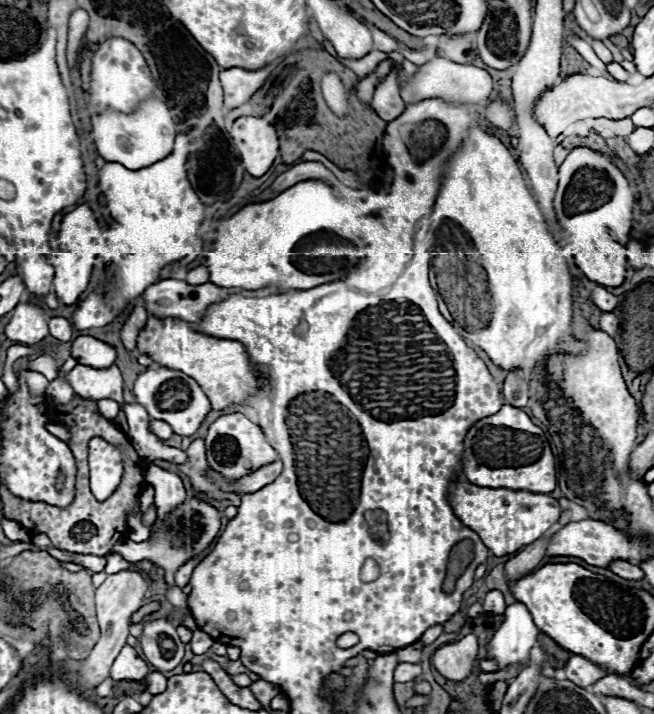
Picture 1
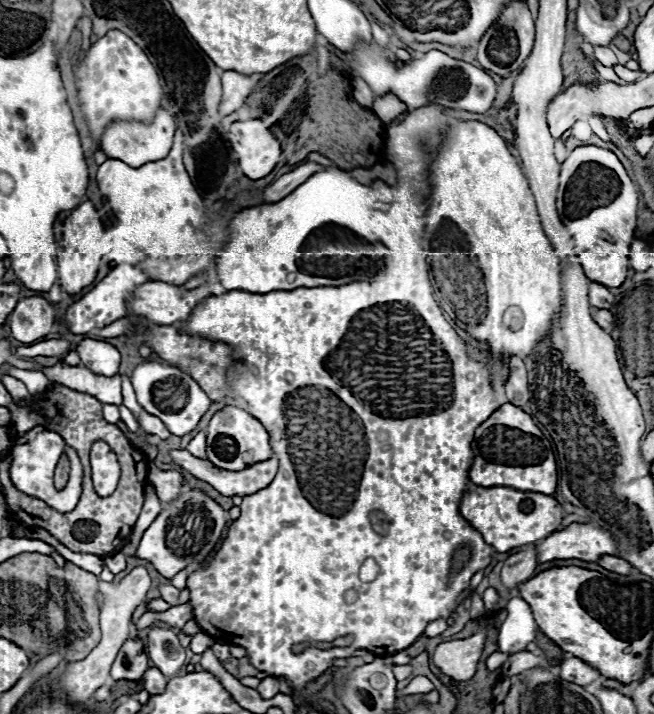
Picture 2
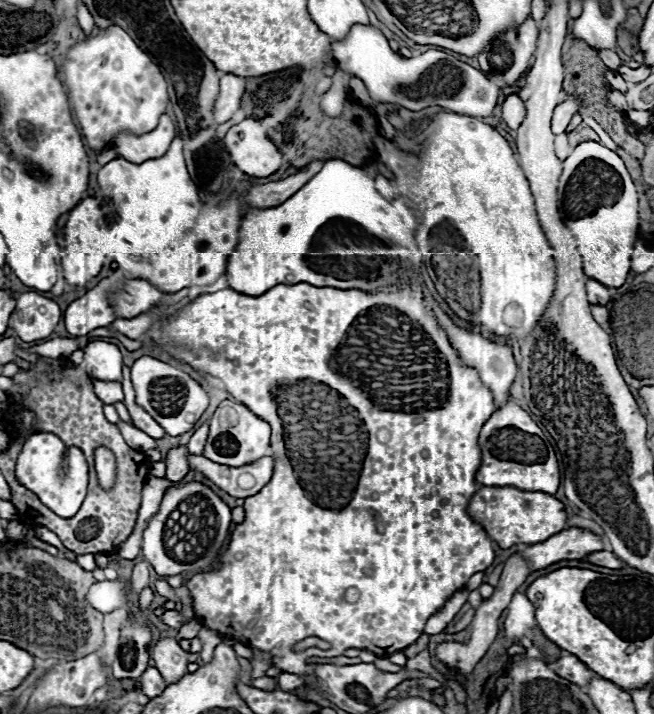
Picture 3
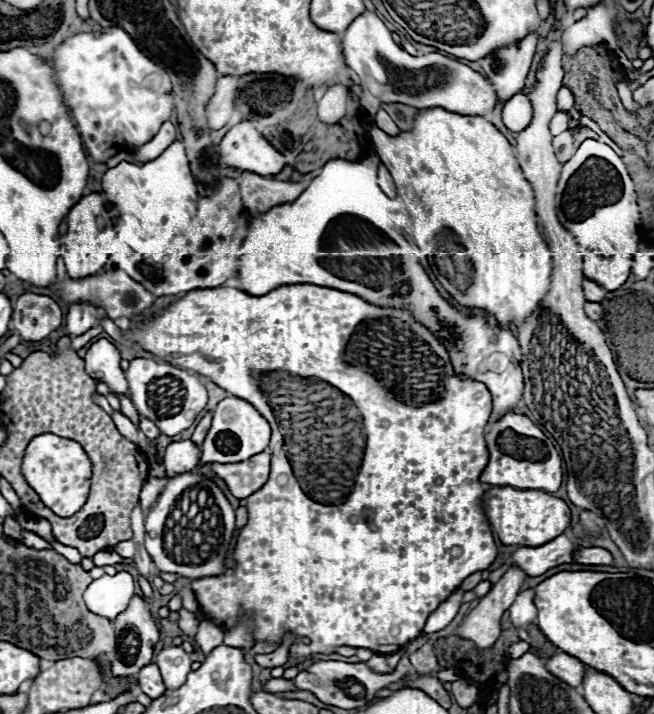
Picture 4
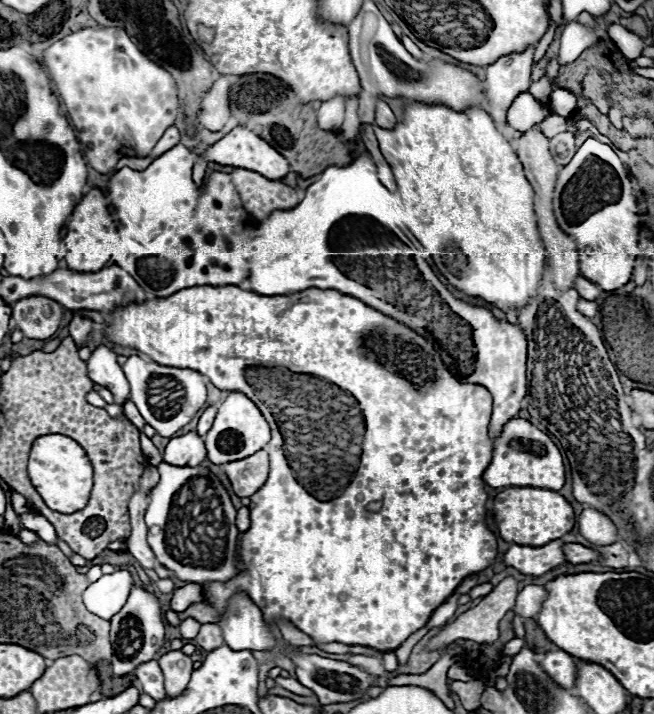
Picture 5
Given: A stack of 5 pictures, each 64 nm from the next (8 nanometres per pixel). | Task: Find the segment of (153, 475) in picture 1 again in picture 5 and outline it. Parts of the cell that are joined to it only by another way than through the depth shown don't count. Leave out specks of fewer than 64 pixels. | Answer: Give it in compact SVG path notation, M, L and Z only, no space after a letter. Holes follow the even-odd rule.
M188 432L184 436L172 438L164 450L164 462L172 466L196 466L206 460L206 448L198 432Z

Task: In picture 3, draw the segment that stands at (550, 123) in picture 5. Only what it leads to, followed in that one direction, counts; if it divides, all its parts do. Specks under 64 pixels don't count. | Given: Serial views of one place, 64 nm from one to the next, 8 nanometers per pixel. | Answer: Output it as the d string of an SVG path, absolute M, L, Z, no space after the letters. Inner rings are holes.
M572 96L568 100L564 100L564 102L560 102L556 106L556 110L554 110L554 116L552 116L552 132L562 134L566 130L566 126L570 124L572 116L580 110L580 106L582 104L578 100L574 100Z

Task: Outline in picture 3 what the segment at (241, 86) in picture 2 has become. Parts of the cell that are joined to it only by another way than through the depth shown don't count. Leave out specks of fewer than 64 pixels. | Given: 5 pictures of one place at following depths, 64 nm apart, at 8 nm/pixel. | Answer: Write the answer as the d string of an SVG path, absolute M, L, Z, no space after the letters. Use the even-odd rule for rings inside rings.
M224 74L220 78L220 94L212 108L216 124L228 122L232 118L232 114L238 110L240 96L244 92L244 84L246 84L246 78L240 78L234 74Z

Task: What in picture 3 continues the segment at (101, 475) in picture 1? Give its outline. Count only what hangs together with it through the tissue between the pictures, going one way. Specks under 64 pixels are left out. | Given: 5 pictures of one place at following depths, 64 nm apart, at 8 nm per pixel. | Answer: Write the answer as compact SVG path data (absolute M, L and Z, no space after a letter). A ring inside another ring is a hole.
M98 448L96 450L96 470L98 470L98 480L104 488L110 488L114 484L114 474L116 474L116 464L114 456L108 448Z

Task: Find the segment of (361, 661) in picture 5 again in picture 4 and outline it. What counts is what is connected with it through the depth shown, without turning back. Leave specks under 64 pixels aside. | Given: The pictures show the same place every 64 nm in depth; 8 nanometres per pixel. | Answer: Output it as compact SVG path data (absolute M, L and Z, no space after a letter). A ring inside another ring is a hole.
M374 654L370 660L366 660L366 664L368 664L374 672L380 672L380 674L388 674L388 672L390 672L390 668L388 668L388 664L386 664L386 658L380 656L380 654Z

